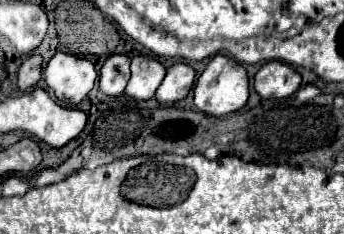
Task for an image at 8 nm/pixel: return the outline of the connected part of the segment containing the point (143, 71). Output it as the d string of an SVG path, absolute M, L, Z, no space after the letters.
M135 56L131 62L131 80L125 94L135 100L149 100L165 78L165 66L149 56Z

